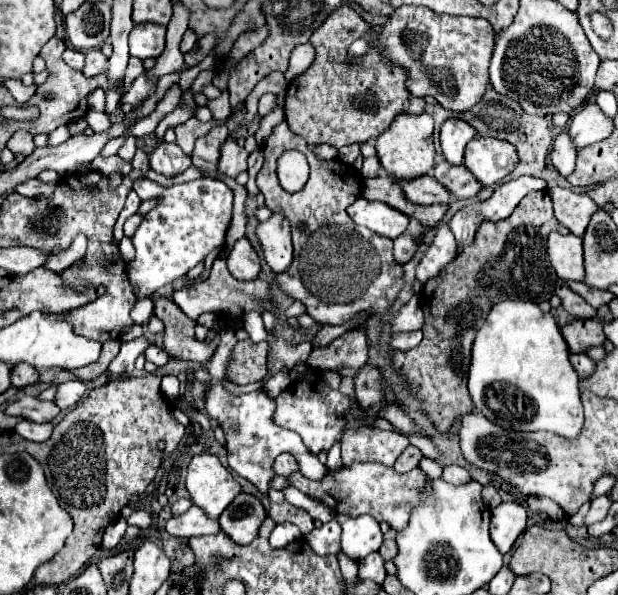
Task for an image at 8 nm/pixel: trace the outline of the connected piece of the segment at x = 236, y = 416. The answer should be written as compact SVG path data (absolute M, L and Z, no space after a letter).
M222 330L220 332L220 346L214 354L214 358L204 364L208 368L208 372L212 374L212 382L210 382L210 390L206 396L206 412L216 418L226 434L226 450L228 450L228 464L234 472L238 472L242 478L250 480L254 486L258 486L262 492L268 492L268 482L274 476L272 470L272 462L278 454L282 452L290 452L296 456L300 472L304 472L306 478L310 480L320 480L324 476L324 464L320 464L320 460L310 454L302 442L302 438L286 428L280 428L272 422L272 414L274 414L274 400L264 392L264 390L256 390L250 394L240 394L234 396L228 390L224 390L220 386L220 380L226 378L226 362L234 350L234 344L238 342L234 336L234 330Z

